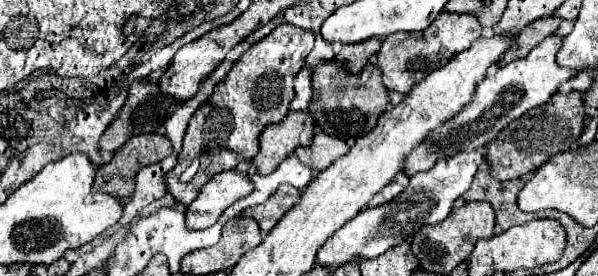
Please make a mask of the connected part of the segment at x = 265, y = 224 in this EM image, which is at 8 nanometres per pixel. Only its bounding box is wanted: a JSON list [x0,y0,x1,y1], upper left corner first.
[243,184,299,236]

